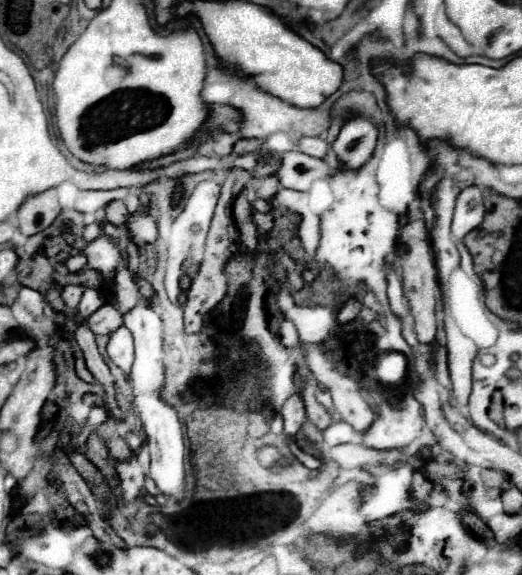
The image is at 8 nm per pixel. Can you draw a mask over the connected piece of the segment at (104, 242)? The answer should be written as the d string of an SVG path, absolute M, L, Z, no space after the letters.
M100 235L96 237L94 241L88 241L82 249L82 255L86 255L88 263L86 267L88 269L94 269L102 275L104 283L102 287L98 289L102 299L104 301L112 301L114 297L114 275L116 275L116 269L118 269L118 263L122 261L124 253L120 251L120 247L116 245L116 241L110 237L110 235Z

